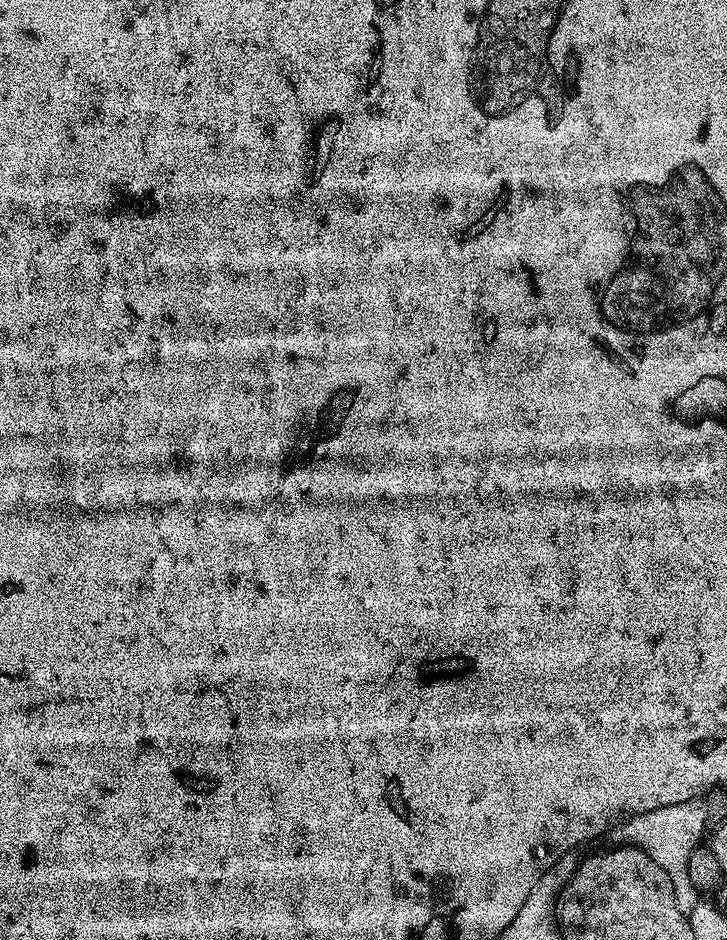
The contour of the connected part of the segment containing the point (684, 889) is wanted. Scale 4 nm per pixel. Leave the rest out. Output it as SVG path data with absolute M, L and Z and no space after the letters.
M699 799L629 816L619 825L619 832L621 845L641 848L646 854L656 858L658 866L667 868L676 900L681 906L701 903L702 893L690 882L689 873L690 854L694 854L694 850L701 847L703 840L700 839L703 836L705 839L706 836L706 808Z

